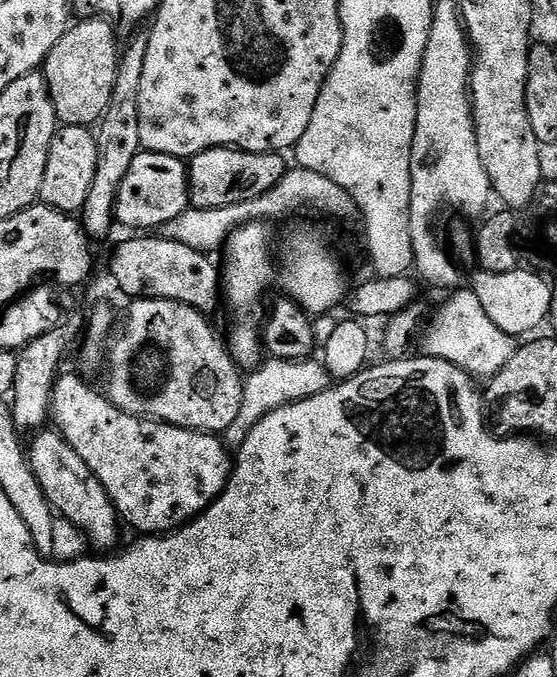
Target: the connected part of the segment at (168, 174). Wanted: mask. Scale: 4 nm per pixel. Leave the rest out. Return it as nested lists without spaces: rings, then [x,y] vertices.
[[[141,151],[130,165],[116,199],[116,220],[132,230],[158,230],[190,206],[188,164],[181,157]]]

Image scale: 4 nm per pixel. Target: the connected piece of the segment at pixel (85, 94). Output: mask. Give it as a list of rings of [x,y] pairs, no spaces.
[[[84,18],[76,23],[69,27],[58,46],[50,50],[44,59],[42,71],[48,83],[48,93],[57,121],[61,125],[86,128],[100,121],[106,106],[110,106],[121,49],[118,44],[116,48],[117,29],[109,21],[103,18]]]

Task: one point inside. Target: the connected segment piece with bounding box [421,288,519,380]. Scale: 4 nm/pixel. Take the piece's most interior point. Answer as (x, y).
(462, 333)

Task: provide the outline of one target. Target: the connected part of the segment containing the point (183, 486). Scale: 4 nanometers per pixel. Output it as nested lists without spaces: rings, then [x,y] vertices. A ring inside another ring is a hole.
[[[57,375],[56,385],[52,388],[51,423],[72,447],[74,454],[78,454],[78,458],[90,466],[94,478],[102,482],[116,508],[116,515],[127,527],[129,524],[137,528],[140,534],[174,532],[191,522],[195,516],[201,516],[223,494],[232,476],[234,460],[219,435],[192,432],[189,428],[126,414],[118,410],[118,406],[114,406],[103,391],[95,392],[82,377],[64,375]]]

